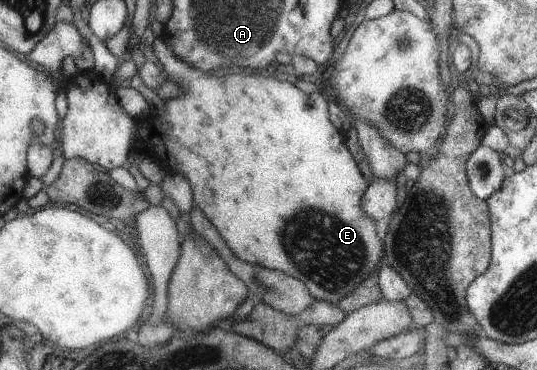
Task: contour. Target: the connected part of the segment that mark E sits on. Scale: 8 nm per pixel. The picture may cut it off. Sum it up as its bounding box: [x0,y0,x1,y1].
[59,35,383,304]

